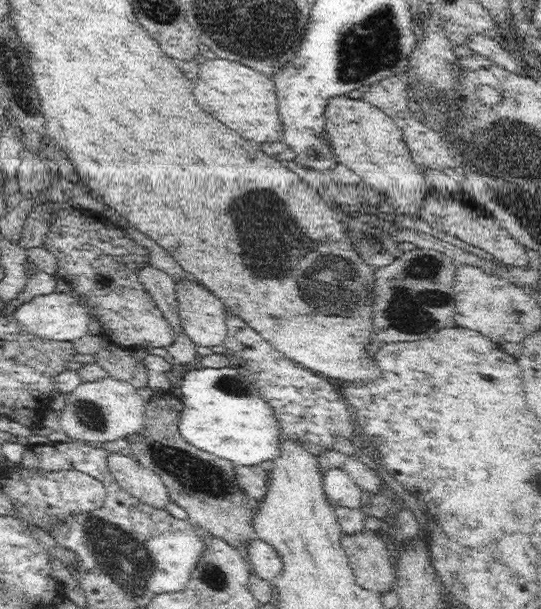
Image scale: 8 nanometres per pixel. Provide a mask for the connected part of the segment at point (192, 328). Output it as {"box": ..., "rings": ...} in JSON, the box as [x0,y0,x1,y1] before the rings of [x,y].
{"box":[177,282,227,352],"rings":[[[180,282],[177,284],[178,311],[180,326],[190,342],[200,352],[210,352],[211,347],[224,345],[227,338],[227,327],[224,317],[223,303],[206,287],[196,286],[194,282]]]}

